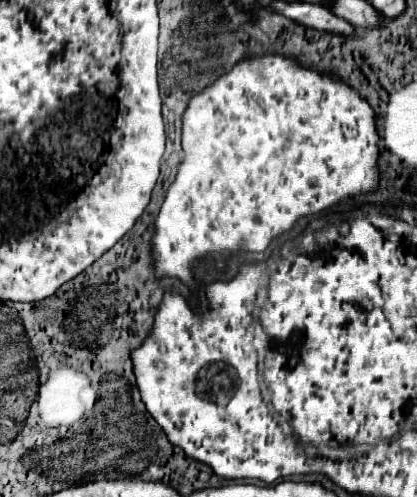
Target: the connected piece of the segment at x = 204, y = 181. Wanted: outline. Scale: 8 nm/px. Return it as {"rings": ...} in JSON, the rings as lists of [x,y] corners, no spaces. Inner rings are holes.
{"rings":[[[267,54],[239,62],[213,86],[195,94],[183,114],[185,160],[155,220],[155,274],[159,278],[177,276],[193,284],[191,264],[195,260],[241,246],[261,252],[297,218],[327,210],[353,194],[375,190],[379,182],[377,138],[371,106],[347,84],[303,70],[295,60],[283,56]]]}

